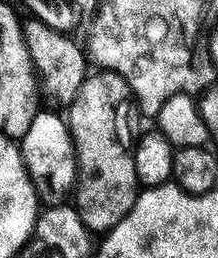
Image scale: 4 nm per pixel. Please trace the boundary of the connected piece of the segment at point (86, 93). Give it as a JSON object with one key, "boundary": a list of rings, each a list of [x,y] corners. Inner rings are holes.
{"boundary":[[[107,71],[89,72],[66,109],[68,130],[76,148],[74,208],[84,226],[96,235],[103,235],[122,223],[126,211],[136,202],[132,113],[134,117],[134,98],[126,79]]]}

